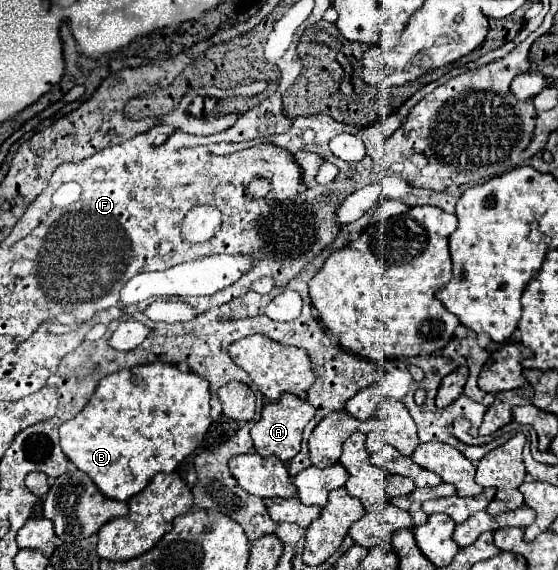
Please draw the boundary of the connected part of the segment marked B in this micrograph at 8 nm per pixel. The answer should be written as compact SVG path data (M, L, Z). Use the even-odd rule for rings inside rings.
M154 362L124 368L100 380L90 402L72 420L60 426L60 446L78 470L86 472L98 490L112 500L128 500L158 472L172 472L202 442L212 424L208 382L194 372L182 372L174 364Z

